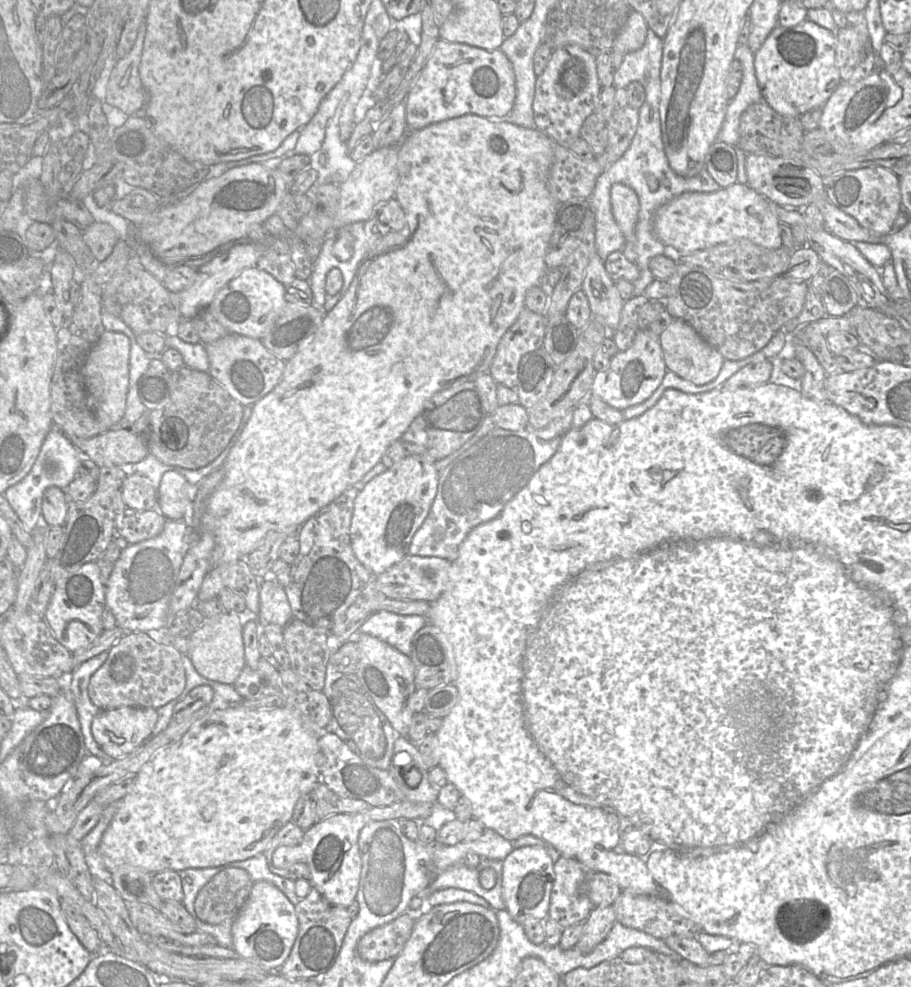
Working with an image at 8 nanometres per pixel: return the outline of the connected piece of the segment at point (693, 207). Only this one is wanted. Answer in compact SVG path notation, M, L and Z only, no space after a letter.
M741 183L711 193L685 192L658 209L654 217L654 233L664 245L672 246L680 253L738 239L747 239L767 249L778 249L783 246L782 224L775 213L778 206Z

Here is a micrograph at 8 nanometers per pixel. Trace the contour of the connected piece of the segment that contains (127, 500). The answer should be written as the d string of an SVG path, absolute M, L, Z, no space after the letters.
M128 475L122 484L121 495L126 507L139 511L159 511L158 489L143 475Z

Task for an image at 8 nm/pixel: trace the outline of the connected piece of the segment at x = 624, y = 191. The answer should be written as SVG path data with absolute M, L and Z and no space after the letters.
M615 183L610 190L611 210L625 239L622 253L630 262L635 263L636 253L636 225L640 209L639 198L629 186Z

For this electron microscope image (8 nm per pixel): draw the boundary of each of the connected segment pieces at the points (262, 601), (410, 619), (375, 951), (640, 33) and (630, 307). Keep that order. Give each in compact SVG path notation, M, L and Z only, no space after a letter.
M262 580L259 593L258 619L265 624L286 626L293 619L292 610L285 592L275 580Z
M380 610L371 614L359 631L379 638L408 656L413 636L427 624L429 624L428 619L424 616L401 615Z
M403 913L364 934L357 943L359 956L369 962L396 958L409 939L415 921Z
M632 11L614 40L612 50L624 56L639 50L645 43L648 26L644 17Z
M644 295L633 296L624 301L620 322L612 332L612 339L619 350L628 349L632 345L637 332L641 330L639 312L648 301L649 299Z

